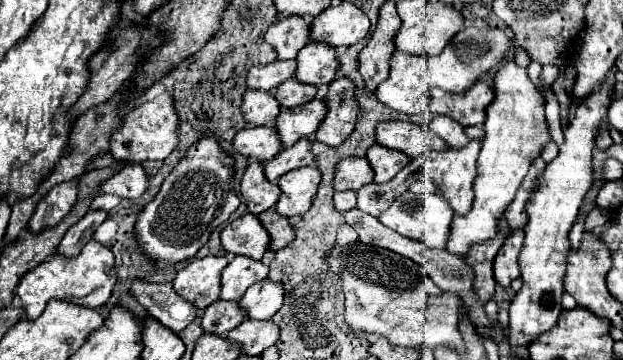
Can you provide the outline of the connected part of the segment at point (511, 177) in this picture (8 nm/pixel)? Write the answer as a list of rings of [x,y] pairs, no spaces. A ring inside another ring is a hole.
[[[509,60],[495,76],[495,92],[497,98],[487,108],[485,140],[477,160],[479,176],[475,178],[473,186],[473,208],[465,216],[455,216],[451,224],[451,240],[447,244],[447,252],[455,256],[463,256],[475,242],[483,242],[495,236],[497,222],[505,208],[513,202],[531,162],[541,154],[541,148],[551,142],[545,122],[543,98],[535,84],[529,80],[525,68],[519,68],[513,60]]]

